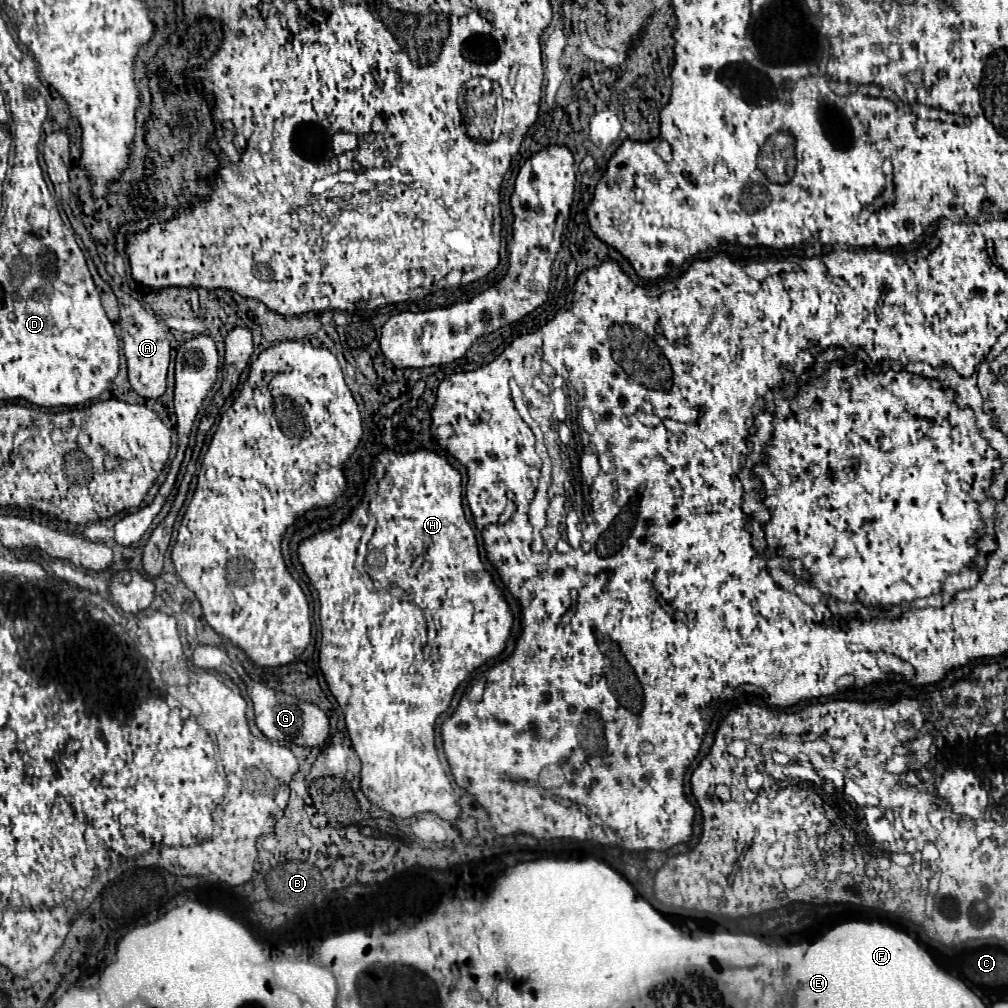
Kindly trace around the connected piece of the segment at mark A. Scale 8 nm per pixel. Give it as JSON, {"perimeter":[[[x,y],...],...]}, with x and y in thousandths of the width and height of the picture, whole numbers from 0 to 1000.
{"perimeter":[[[117,289],[115,295],[119,303],[119,324],[127,360],[127,378],[139,394],[157,396],[165,388],[165,368],[169,360],[170,336],[167,324],[153,311],[145,309],[133,295],[121,289]]]}

